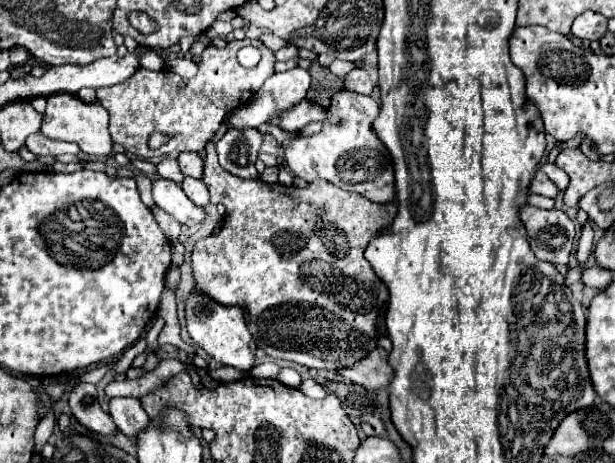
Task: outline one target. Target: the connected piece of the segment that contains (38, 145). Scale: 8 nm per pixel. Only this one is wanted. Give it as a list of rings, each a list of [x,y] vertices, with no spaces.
[[[33,133],[31,137],[27,137],[27,147],[35,153],[35,155],[65,155],[65,153],[79,153],[79,145],[75,143],[67,143],[67,141],[55,141],[45,137],[43,133]]]

